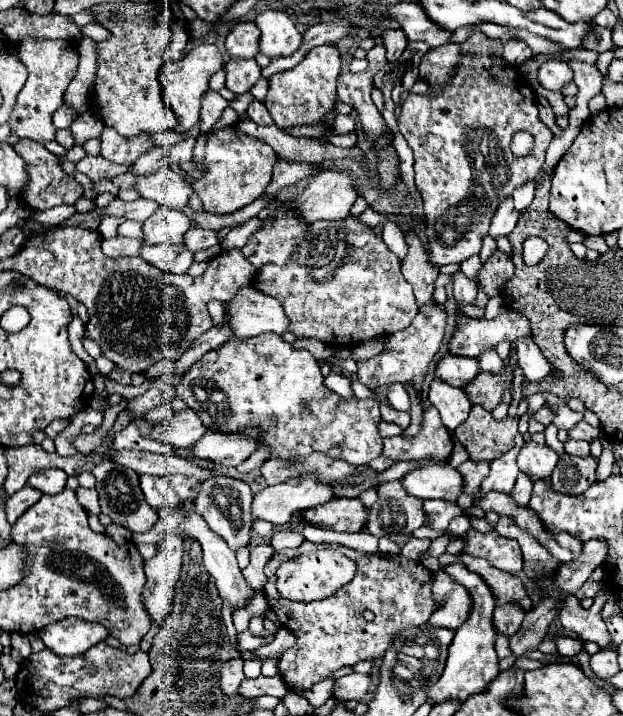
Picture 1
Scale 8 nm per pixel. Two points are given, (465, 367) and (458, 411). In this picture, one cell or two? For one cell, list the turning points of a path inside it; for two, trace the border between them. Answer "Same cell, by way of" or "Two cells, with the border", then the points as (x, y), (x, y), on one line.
Two cells, with the border (435, 378), (438, 378), (440, 381), (446, 382), (448, 385), (454, 386), (455, 388), (462, 388)

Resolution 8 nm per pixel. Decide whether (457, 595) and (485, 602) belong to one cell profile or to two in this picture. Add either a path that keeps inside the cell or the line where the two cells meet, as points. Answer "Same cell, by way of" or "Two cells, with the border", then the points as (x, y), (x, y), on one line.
Two cells, with the border (443, 569), (444, 573), (453, 577), (467, 589), (474, 603), (469, 619), (454, 631)

